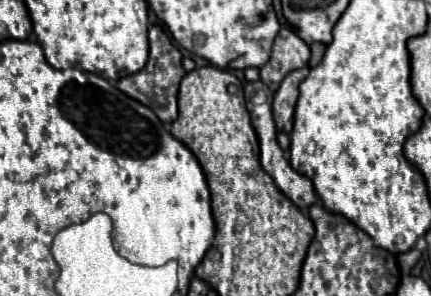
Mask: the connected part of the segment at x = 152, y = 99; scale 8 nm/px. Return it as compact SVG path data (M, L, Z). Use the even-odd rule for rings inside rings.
M152 26L150 28L150 58L148 58L148 64L136 72L136 74L130 74L130 76L124 76L118 80L118 88L132 96L134 100L140 100L144 106L152 108L156 112L156 116L162 120L162 122L174 122L178 118L178 86L180 86L180 80L184 78L184 68L182 68L182 54L180 50L170 42L170 38L166 36L166 32L160 28L160 26Z

